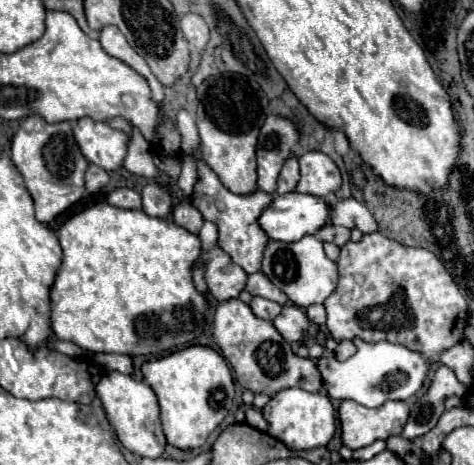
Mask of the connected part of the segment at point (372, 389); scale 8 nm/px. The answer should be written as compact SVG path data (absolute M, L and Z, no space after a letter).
M355 339L357 353L345 361L337 361L335 357L327 355L317 361L317 367L323 377L323 385L331 399L353 399L365 407L379 407L385 401L405 401L415 395L431 369L431 363L413 349L405 345L391 343L391 341L377 341L367 343L363 339Z

